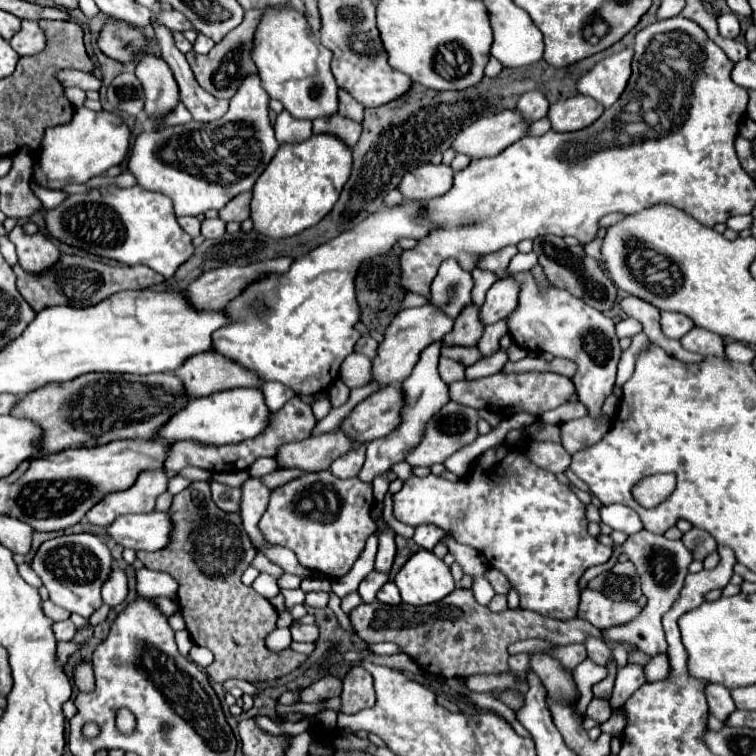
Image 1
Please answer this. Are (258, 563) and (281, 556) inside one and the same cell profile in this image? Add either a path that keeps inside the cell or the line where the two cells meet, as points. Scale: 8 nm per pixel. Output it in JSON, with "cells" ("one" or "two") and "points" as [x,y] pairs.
{"cells":"two","points":[[258,553],[265,555],[265,557],[267,557],[269,561],[272,561],[272,563],[279,565],[283,569],[283,572]]}

